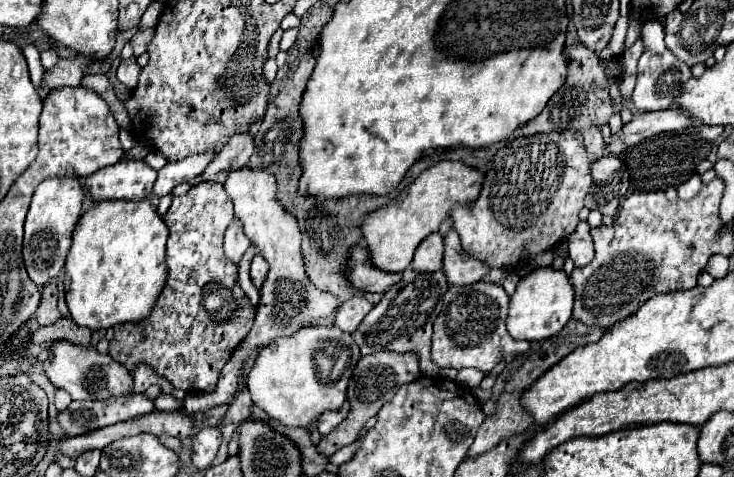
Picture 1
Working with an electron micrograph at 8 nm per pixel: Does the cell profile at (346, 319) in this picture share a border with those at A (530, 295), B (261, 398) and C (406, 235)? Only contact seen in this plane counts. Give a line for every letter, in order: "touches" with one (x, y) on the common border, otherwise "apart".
A: apart
B: touches (342, 329)
C: apart

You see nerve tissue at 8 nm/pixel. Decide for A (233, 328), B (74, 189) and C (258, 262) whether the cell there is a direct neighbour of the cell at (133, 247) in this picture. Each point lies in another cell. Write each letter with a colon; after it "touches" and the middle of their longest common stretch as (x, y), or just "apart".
A: touches (164, 283)
B: touches (71, 243)
C: apart

